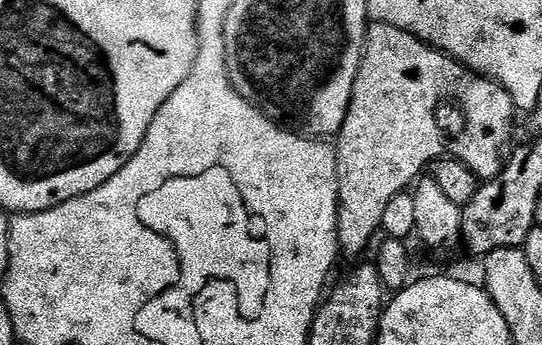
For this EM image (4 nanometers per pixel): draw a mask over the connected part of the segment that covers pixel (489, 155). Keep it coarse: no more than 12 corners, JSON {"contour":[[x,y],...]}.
{"contour":[[371,22],[334,147],[342,253],[435,158],[503,171],[514,100]]}

